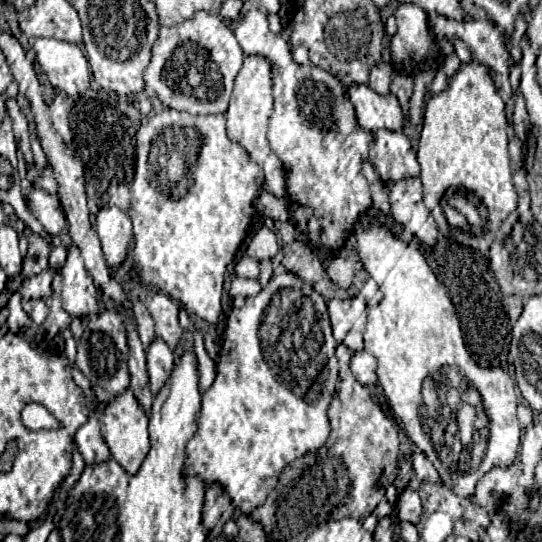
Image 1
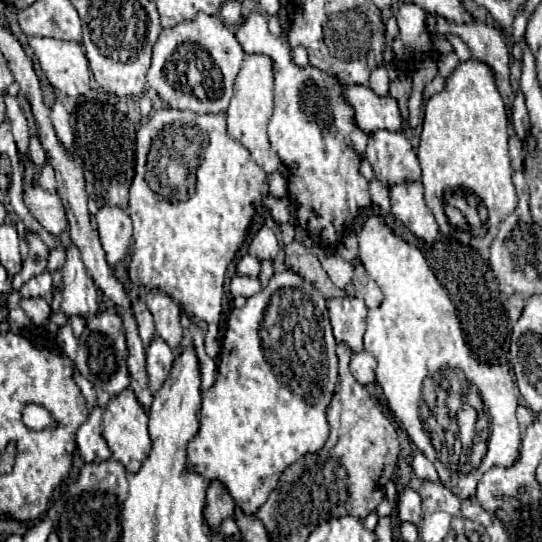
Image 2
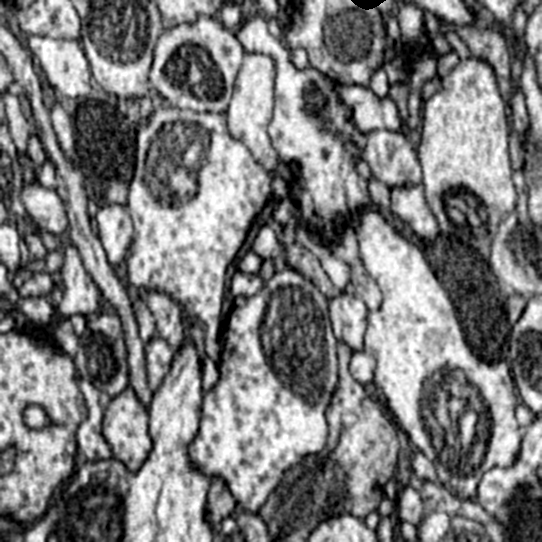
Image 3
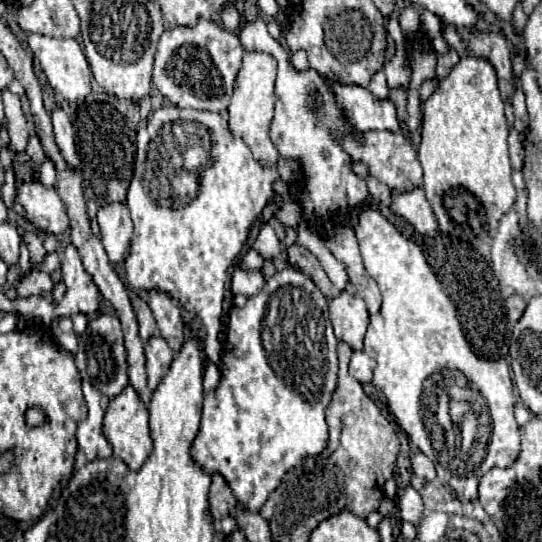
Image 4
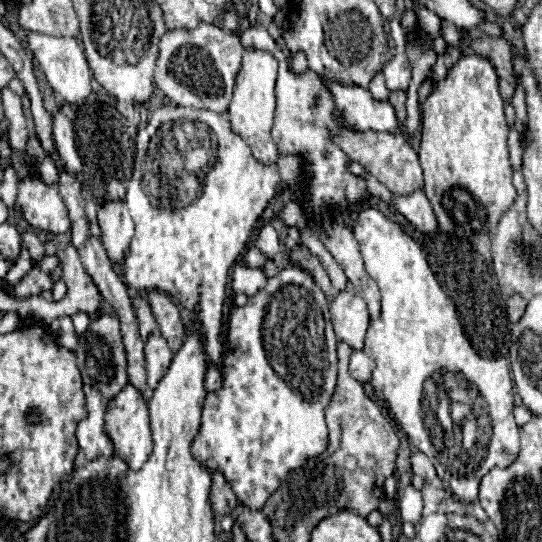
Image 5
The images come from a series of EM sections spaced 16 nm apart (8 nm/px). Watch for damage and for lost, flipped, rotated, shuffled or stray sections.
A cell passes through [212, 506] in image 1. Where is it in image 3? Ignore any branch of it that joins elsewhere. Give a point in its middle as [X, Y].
[221, 504]

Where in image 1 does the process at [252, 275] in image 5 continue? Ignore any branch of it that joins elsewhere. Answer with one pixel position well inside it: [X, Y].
[238, 287]

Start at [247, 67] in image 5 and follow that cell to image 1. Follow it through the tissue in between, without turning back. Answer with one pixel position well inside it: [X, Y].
[251, 107]

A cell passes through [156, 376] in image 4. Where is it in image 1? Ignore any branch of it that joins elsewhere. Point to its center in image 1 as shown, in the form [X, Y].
[161, 358]

